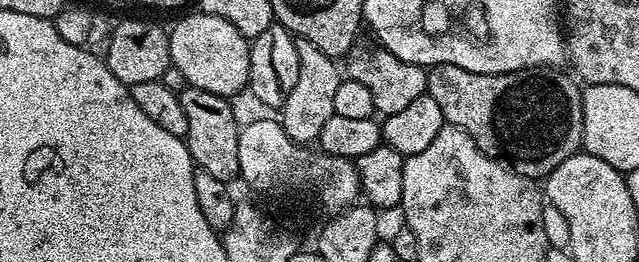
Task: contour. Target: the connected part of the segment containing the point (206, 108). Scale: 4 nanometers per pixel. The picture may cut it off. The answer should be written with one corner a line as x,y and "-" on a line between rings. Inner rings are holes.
187,85
186,89
179,93
178,99
184,108
184,116
188,116
188,132
184,141
190,149
190,159
195,167
216,176
216,180
233,183
233,178
239,177
240,121
238,122
237,116
234,115
231,103
218,94
204,92
192,85

